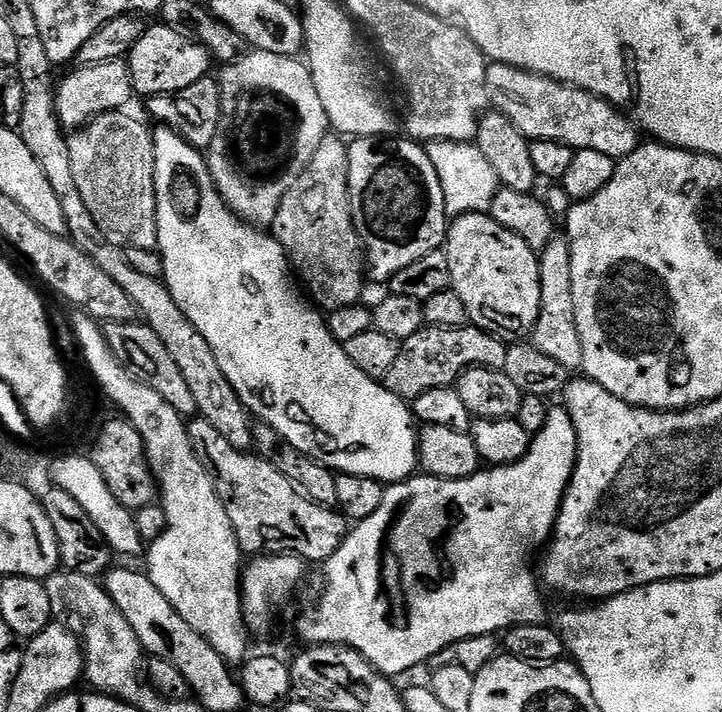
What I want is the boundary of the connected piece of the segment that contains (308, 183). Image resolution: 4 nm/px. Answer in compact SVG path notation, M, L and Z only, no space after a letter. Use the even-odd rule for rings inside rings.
M327 135L309 168L282 198L270 227L271 235L284 247L299 283L306 292L308 287L307 295L328 312L361 303L366 285L364 244L350 210L349 174L348 144L339 135Z

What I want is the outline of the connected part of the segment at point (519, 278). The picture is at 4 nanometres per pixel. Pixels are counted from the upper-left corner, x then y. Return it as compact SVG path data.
M471 212L457 216L448 225L446 251L450 258L452 291L462 298L471 327L498 337L505 342L524 342L531 337L538 322L542 306L542 282L540 281L540 258L537 249L526 246L518 234L510 234L488 212Z

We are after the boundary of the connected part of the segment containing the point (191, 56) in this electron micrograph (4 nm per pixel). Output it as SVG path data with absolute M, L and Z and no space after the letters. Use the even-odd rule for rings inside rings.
M163 22L145 27L142 38L134 46L134 50L126 63L132 79L132 90L137 97L170 96L174 92L186 90L186 86L194 86L203 76L209 75L214 61L211 54L200 44L193 42L178 28L169 28Z

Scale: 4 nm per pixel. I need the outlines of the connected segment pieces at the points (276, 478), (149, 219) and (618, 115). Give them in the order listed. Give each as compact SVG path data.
M193 419L188 424L188 433L194 454L204 461L216 482L216 493L222 506L226 506L226 515L230 518L230 526L234 526L241 553L291 554L305 562L323 562L339 552L350 524L337 509L323 508L305 498L262 457L234 450L210 422Z
M127 111L107 112L96 116L83 128L73 131L68 136L70 146L70 166L74 170L74 182L82 199L86 201L86 210L90 210L94 222L98 222L98 230L106 234L106 238L114 246L122 249L138 250L155 249L158 238L158 222L156 221L156 191L154 190L154 132L140 120L127 116Z
M492 62L486 70L486 90L489 105L506 118L510 118L510 122L514 122L514 126L518 126L518 130L530 142L541 140L542 142L565 144L574 150L598 150L598 154L606 154L606 158L617 162L634 154L634 150L642 143L642 136L637 125L633 124L625 113L614 107L610 101L581 88L575 88L573 84L551 80L548 76L537 72L527 72L525 68Z

